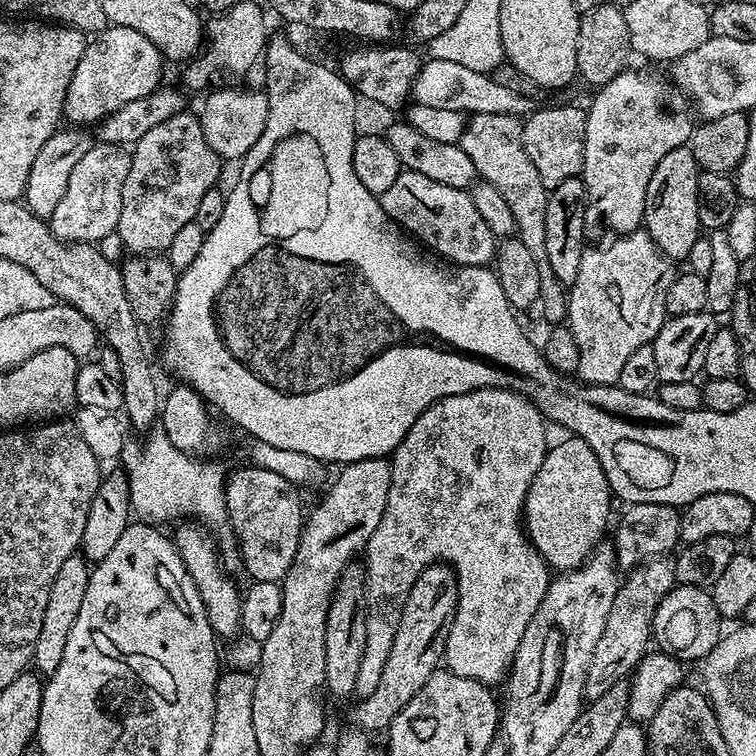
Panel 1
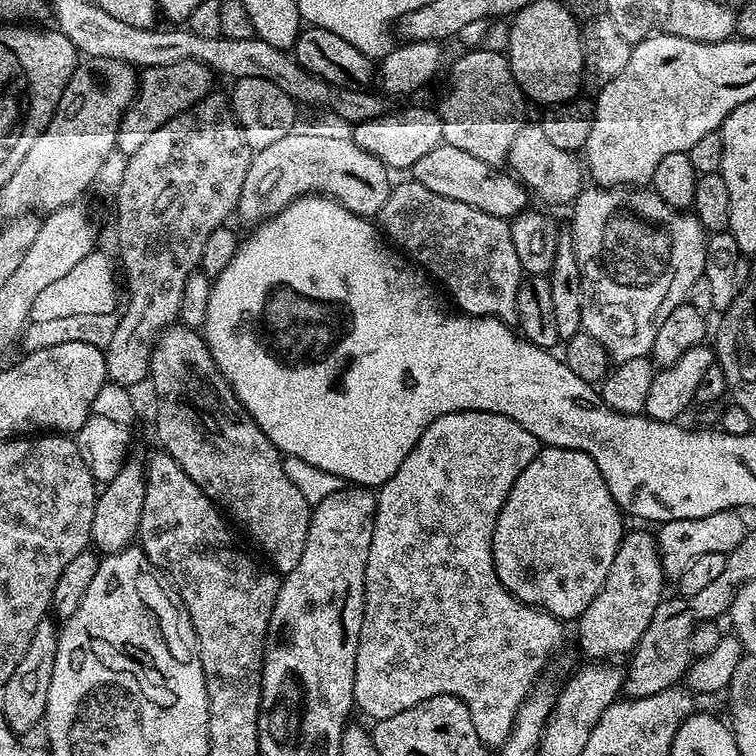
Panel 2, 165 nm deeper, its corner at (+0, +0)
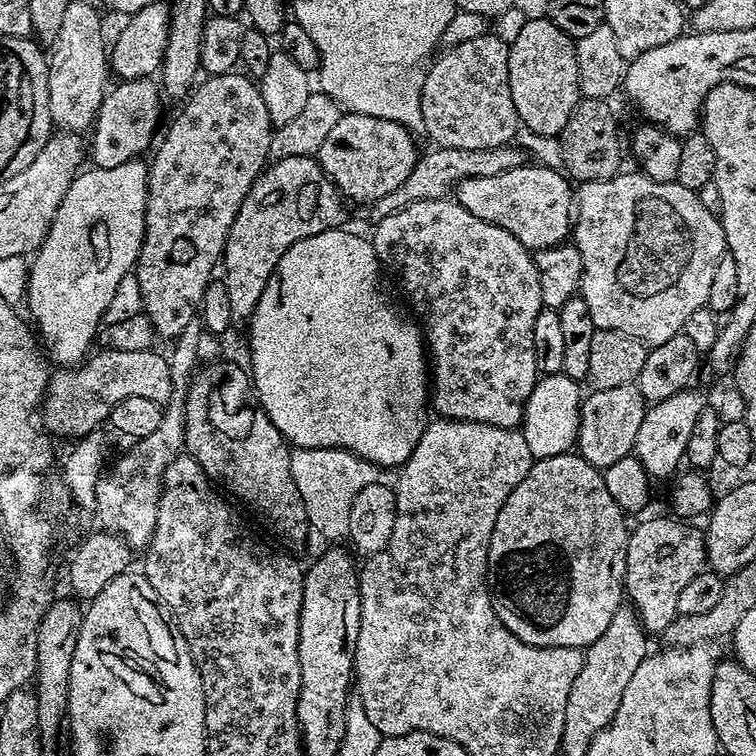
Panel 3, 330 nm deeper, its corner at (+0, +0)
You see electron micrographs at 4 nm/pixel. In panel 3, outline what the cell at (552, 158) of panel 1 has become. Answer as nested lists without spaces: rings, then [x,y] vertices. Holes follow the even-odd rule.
[[[515,143],[503,144],[497,148],[486,150],[458,150],[457,148],[433,147],[419,157],[406,177],[406,182],[398,186],[398,190],[390,190],[386,198],[378,198],[372,205],[373,221],[386,218],[394,214],[399,208],[404,208],[415,200],[443,200],[455,189],[457,184],[462,183],[466,178],[491,178],[494,174],[506,174],[506,170],[518,170],[526,162],[526,156]]]

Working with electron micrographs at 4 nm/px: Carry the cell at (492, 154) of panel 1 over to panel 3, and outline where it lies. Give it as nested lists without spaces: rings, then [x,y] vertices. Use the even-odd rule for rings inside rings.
[[[487,34],[445,47],[427,65],[420,109],[424,132],[435,147],[486,150],[517,139],[516,131],[521,131],[522,125],[514,110],[514,98],[510,98],[509,47],[499,36]]]

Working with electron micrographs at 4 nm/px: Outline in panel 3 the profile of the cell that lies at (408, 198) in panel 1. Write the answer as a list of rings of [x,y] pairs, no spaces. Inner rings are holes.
[[[455,198],[415,200],[406,207],[399,208],[394,214],[375,221],[374,227],[376,229],[370,233],[370,239],[376,251],[376,257],[380,259],[385,269],[393,268],[396,271],[396,276],[404,283],[409,298],[416,303],[417,314],[415,315],[422,325],[422,332],[426,337],[426,348],[430,353],[430,380],[434,385],[430,392],[430,404],[435,415],[446,420],[482,422],[490,426],[519,429],[524,418],[524,407],[538,379],[534,354],[534,322],[544,308],[544,303],[542,302],[542,282],[535,255],[526,245],[518,242],[518,238],[514,238],[510,230],[502,230],[502,226],[494,226],[482,218],[477,218],[475,214],[470,214],[470,210],[466,210],[466,206],[459,204]]]

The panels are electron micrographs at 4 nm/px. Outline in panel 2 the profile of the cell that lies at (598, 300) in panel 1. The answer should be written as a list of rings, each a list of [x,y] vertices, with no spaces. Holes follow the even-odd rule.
[[[644,186],[585,187],[575,204],[571,205],[570,212],[572,212],[572,225],[570,225],[572,241],[574,242],[574,250],[578,254],[578,266],[582,270],[582,278],[584,279],[582,282],[581,329],[588,332],[590,338],[598,338],[598,342],[602,342],[602,346],[608,351],[609,361],[616,364],[630,362],[630,358],[648,356],[654,346],[654,338],[658,338],[658,326],[662,326],[662,322],[666,322],[666,317],[669,316],[670,310],[674,310],[677,306],[687,301],[690,286],[694,286],[696,279],[704,274],[706,242],[708,241],[705,228],[700,224],[698,217],[693,215],[691,211],[671,208],[658,193]]]

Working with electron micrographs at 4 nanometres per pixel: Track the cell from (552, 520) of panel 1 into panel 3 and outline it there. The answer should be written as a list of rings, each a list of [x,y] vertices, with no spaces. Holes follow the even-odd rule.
[[[569,450],[562,454],[554,454],[550,458],[536,460],[530,466],[526,478],[514,486],[510,498],[506,498],[506,506],[498,510],[498,522],[494,522],[494,534],[490,534],[490,546],[488,547],[488,578],[492,593],[492,605],[494,614],[522,642],[539,648],[553,648],[554,646],[566,646],[567,648],[579,648],[581,650],[605,633],[610,620],[626,600],[624,590],[624,575],[626,574],[626,546],[628,545],[629,525],[624,525],[626,513],[624,509],[614,502],[610,490],[604,481],[604,473],[595,468],[586,458],[582,458],[575,451]]]

